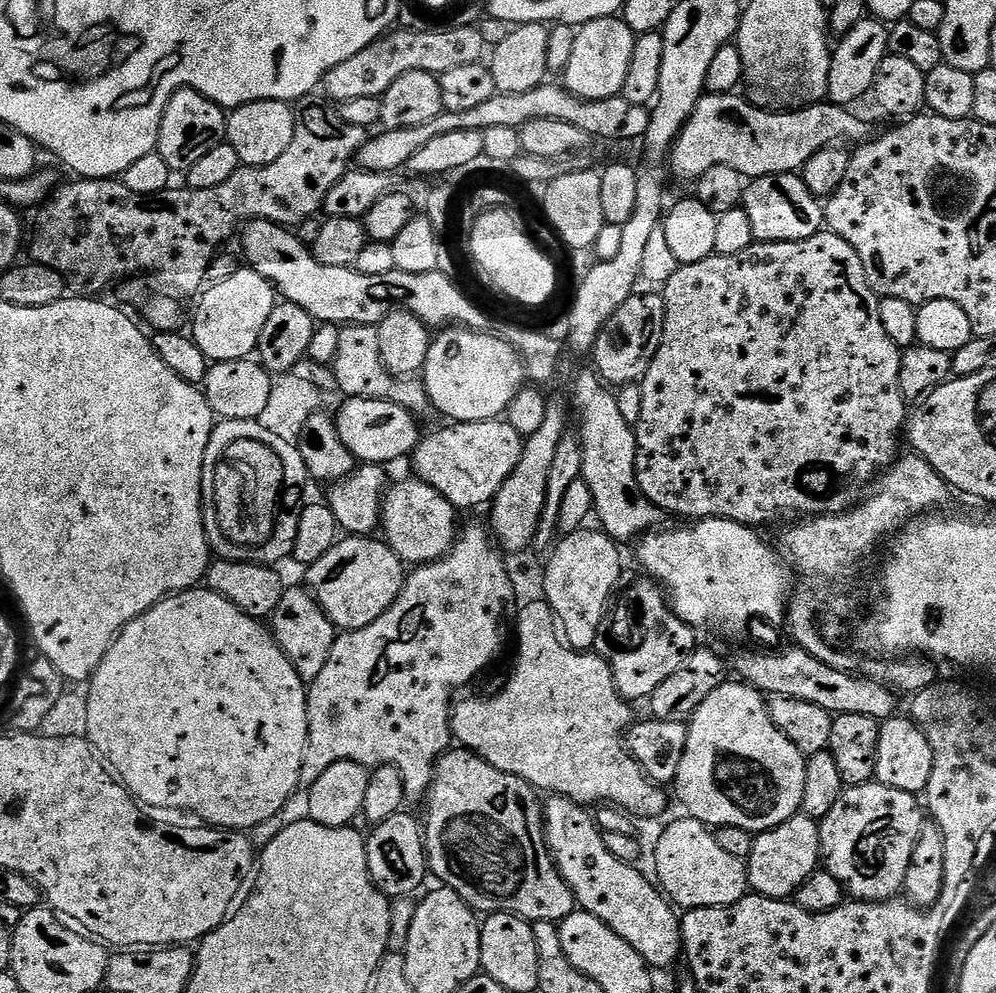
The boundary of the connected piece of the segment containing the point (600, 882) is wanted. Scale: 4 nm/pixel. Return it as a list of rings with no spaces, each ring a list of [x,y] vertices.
[[[552,796],[551,799],[543,805],[544,810],[544,839],[548,842],[548,850],[552,854],[552,859],[556,861],[556,869],[562,874],[562,878],[567,884],[572,887],[572,893],[576,896],[577,905],[583,911],[594,914],[594,918],[598,918],[602,922],[606,922],[606,926],[610,926],[610,930],[614,930],[614,934],[618,934],[618,938],[622,938],[622,942],[630,942],[630,946],[634,946],[634,950],[638,950],[638,954],[648,963],[649,968],[659,970],[659,968],[668,968],[677,959],[682,956],[682,941],[680,938],[680,920],[675,907],[666,899],[663,891],[651,879],[647,880],[642,873],[639,872],[639,867],[622,862],[618,858],[614,858],[614,854],[610,854],[610,850],[606,850],[606,842],[604,841],[604,833],[600,831],[593,813],[589,811],[585,805],[575,804],[570,798],[565,796]]]

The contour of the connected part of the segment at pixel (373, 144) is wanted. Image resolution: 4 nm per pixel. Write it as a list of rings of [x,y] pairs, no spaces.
[[[545,82],[534,90],[526,90],[526,94],[502,94],[497,92],[496,95],[490,97],[486,102],[482,102],[482,106],[474,106],[474,110],[466,110],[465,112],[441,112],[438,118],[434,118],[430,122],[426,122],[422,126],[410,126],[402,130],[394,130],[393,132],[384,130],[379,134],[373,135],[362,146],[358,157],[358,164],[365,172],[387,172],[389,174],[399,173],[399,168],[403,169],[410,162],[410,158],[414,158],[414,154],[418,154],[418,150],[422,150],[422,146],[434,138],[438,138],[438,134],[454,134],[454,130],[474,130],[475,132],[485,132],[490,130],[490,126],[506,126],[519,130],[526,122],[534,122],[536,118],[554,118],[558,122],[570,122],[570,126],[578,126],[578,130],[585,132],[589,138],[601,136],[604,140],[636,140],[643,141],[646,130],[650,126],[651,111],[645,106],[634,106],[634,102],[626,102],[623,94],[611,96],[610,98],[602,98],[601,100],[584,100],[580,96],[575,96],[573,92],[561,86],[559,83]]]

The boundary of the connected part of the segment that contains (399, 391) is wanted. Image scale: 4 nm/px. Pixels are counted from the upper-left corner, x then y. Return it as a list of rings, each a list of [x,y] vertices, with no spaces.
[[[357,324],[341,331],[338,352],[334,361],[340,392],[345,397],[366,398],[367,400],[385,400],[402,406],[417,418],[423,418],[433,411],[430,398],[424,389],[423,379],[397,378],[390,375],[382,362],[382,350],[378,350],[378,330],[375,326]]]

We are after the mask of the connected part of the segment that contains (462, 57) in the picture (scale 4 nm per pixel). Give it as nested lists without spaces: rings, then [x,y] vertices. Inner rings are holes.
[[[467,24],[454,30],[438,30],[430,34],[389,30],[378,37],[366,50],[358,50],[354,58],[346,58],[339,66],[334,66],[324,75],[322,92],[337,105],[353,102],[356,98],[376,98],[383,96],[402,74],[407,72],[430,72],[439,74],[454,70],[458,66],[481,63],[486,56],[486,45],[479,27]]]

